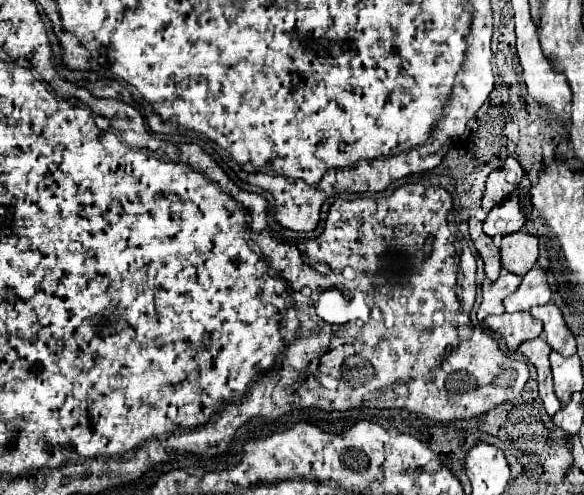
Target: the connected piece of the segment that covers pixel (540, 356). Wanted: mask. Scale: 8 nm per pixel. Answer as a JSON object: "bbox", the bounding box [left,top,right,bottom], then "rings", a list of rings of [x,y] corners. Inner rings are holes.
{"bbox":[518,337,560,417],"rings":[[[536,337],[536,339],[530,339],[530,341],[524,341],[518,351],[522,355],[526,355],[530,359],[530,363],[534,363],[536,371],[538,371],[538,385],[540,385],[540,397],[544,401],[544,407],[548,411],[548,415],[552,417],[558,409],[560,409],[560,401],[556,399],[554,395],[554,389],[552,389],[552,373],[550,373],[550,361],[548,361],[548,355],[550,355],[550,345],[544,341],[544,337]]]}

